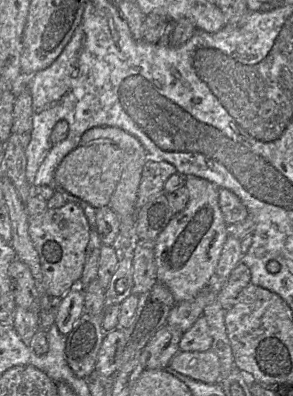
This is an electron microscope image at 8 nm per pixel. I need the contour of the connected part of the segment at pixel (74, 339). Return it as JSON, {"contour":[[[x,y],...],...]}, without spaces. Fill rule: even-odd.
{"contour":[[[83,313],[66,335],[65,358],[77,377],[87,380],[94,371],[105,334],[102,314]]]}

